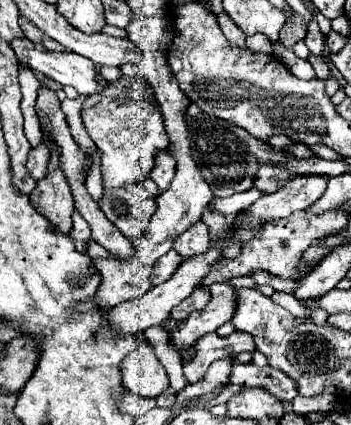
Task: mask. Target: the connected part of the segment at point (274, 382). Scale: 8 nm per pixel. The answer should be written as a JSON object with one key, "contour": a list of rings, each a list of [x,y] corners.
{"contour":[[[233,362],[229,384],[237,386],[249,386],[249,388],[263,388],[277,396],[283,402],[291,402],[297,396],[295,382],[283,374],[281,370],[275,370],[271,366],[257,368],[255,364],[241,364]]]}

